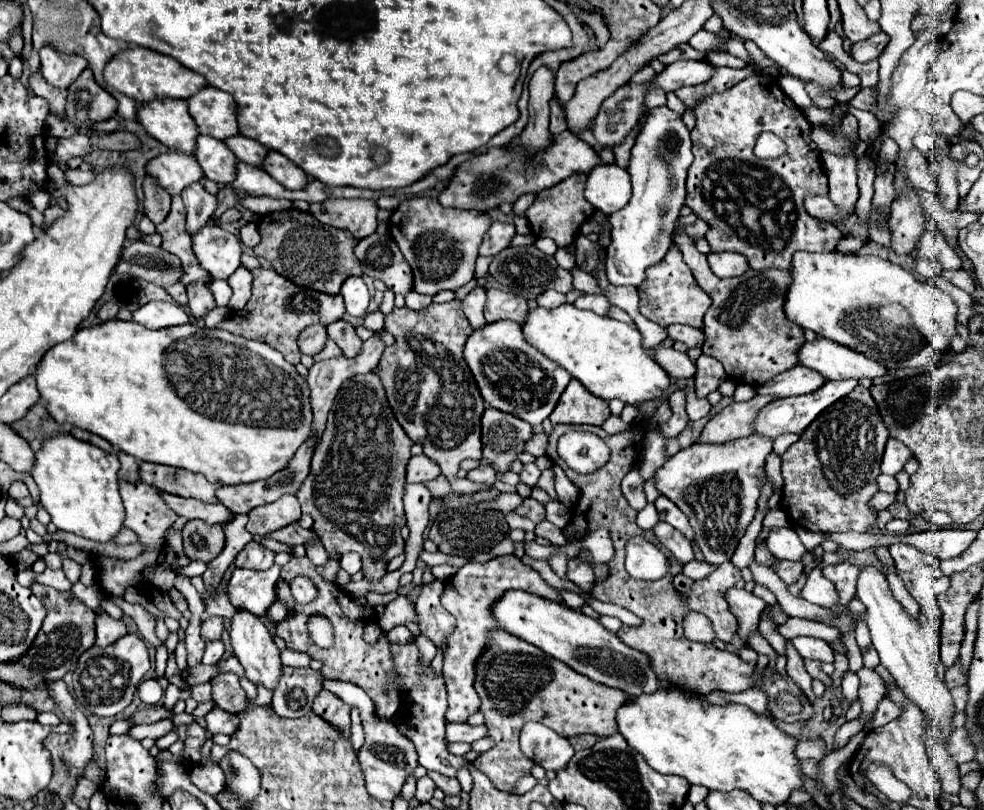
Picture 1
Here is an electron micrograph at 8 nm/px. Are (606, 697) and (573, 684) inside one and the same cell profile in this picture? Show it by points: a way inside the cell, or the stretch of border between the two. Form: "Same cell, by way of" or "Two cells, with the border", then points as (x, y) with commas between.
Same cell, by way of (602, 693)

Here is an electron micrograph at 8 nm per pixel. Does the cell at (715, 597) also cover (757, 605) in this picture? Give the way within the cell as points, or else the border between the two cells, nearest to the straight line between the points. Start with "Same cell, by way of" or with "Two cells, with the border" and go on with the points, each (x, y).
Two cells, with the border (736, 587), (732, 587), (726, 593), (726, 601), (728, 602), (729, 610), (738, 622), (738, 633)

